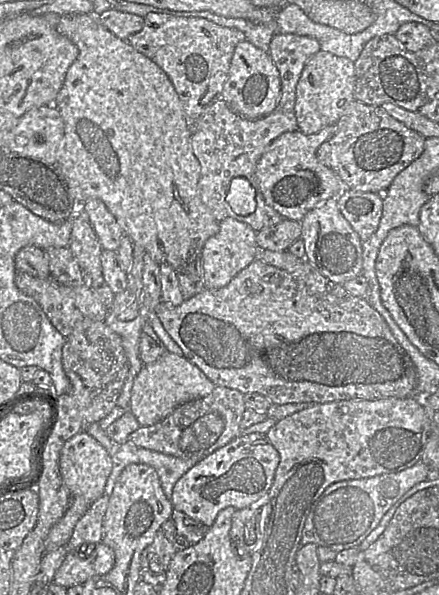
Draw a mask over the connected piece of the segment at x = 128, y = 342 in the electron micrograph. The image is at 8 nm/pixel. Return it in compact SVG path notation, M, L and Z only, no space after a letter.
M109 311L104 322L120 337L129 362L129 371L117 399L117 406L130 411L133 383L144 365L140 359L140 337L144 325L148 322L148 316L139 314L135 319L123 322Z

